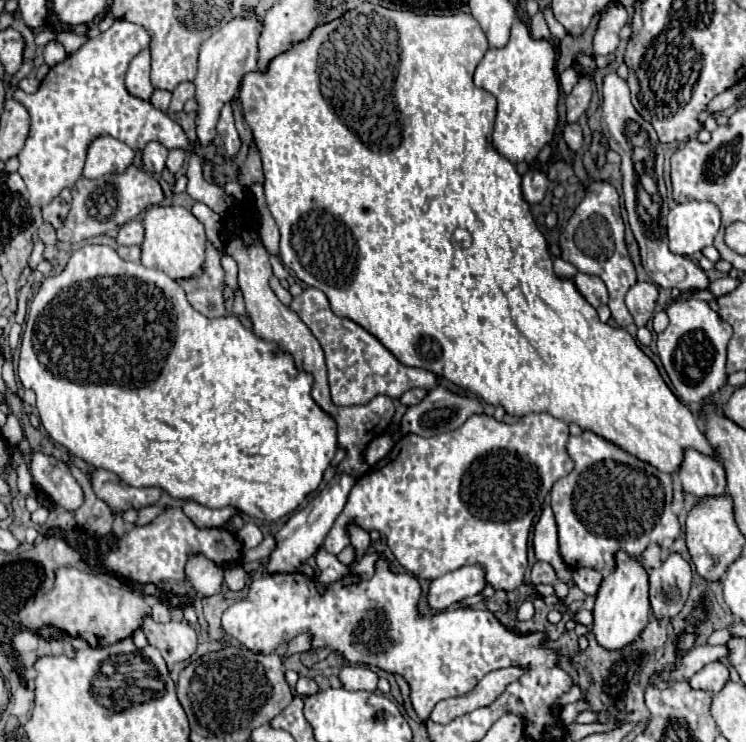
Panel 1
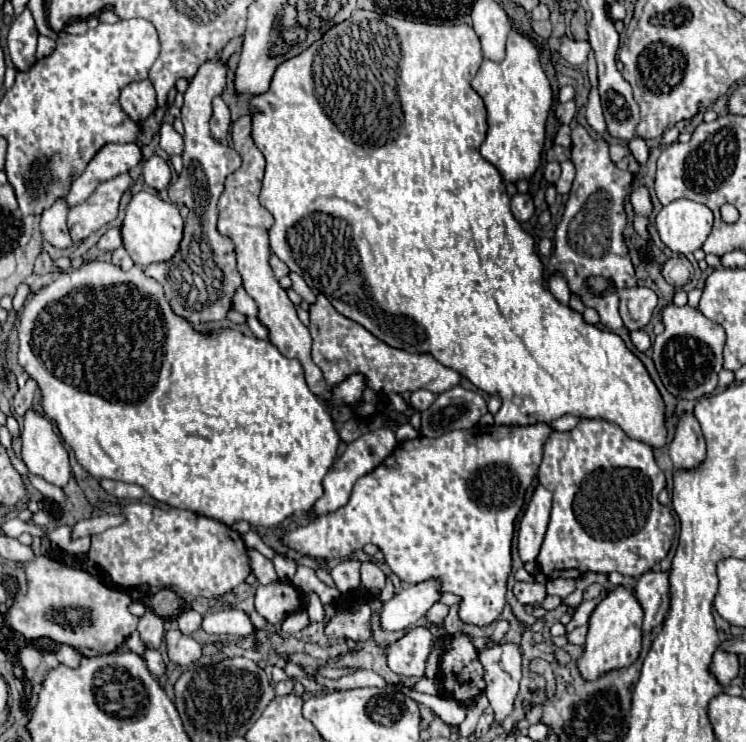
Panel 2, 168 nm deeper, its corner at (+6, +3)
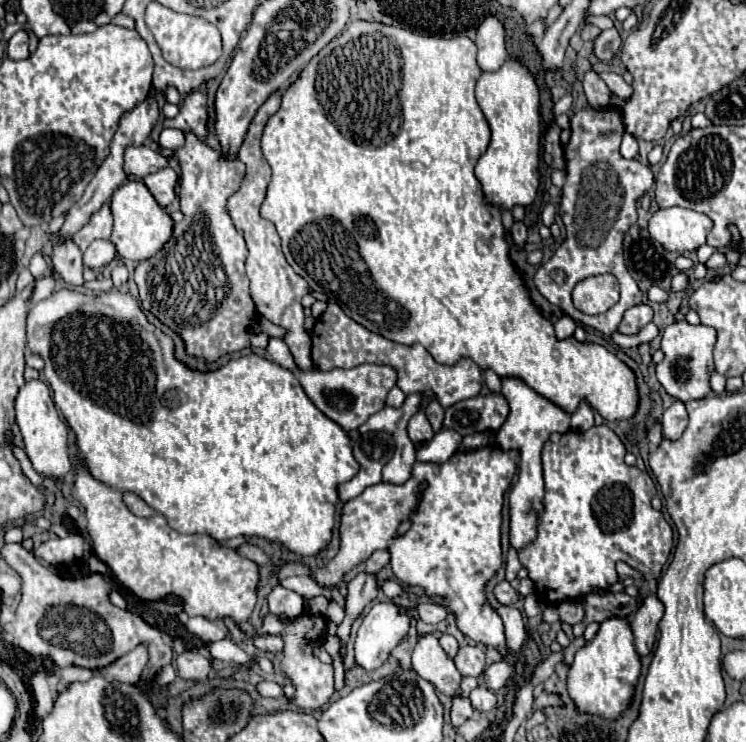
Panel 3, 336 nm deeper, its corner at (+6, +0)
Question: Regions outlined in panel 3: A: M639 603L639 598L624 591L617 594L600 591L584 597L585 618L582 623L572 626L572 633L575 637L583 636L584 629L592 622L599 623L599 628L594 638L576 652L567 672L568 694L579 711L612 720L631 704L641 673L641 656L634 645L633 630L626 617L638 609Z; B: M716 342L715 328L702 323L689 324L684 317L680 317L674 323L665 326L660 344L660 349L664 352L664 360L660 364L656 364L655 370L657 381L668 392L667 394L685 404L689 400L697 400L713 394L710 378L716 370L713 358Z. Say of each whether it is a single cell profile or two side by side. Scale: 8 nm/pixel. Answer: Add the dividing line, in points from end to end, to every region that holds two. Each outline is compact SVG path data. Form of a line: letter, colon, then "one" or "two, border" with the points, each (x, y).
A: two, border (625, 619), (613, 615), (598, 622)
B: one

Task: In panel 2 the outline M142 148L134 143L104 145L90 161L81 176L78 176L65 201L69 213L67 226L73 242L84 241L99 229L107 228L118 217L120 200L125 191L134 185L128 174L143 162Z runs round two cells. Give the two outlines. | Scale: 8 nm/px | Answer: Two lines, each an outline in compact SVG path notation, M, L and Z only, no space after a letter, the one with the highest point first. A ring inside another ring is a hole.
M136 142L104 145L71 185L65 198L67 209L81 205L100 183L129 173L143 160L142 148Z
M128 173L117 175L117 177L109 179L109 181L100 183L96 190L90 194L90 197L81 205L76 205L76 207L69 209L67 226L73 242L84 241L87 237L94 235L96 231L102 229L102 227L107 228L110 221L112 222L118 217L118 207L125 191L133 185L133 179L131 179Z

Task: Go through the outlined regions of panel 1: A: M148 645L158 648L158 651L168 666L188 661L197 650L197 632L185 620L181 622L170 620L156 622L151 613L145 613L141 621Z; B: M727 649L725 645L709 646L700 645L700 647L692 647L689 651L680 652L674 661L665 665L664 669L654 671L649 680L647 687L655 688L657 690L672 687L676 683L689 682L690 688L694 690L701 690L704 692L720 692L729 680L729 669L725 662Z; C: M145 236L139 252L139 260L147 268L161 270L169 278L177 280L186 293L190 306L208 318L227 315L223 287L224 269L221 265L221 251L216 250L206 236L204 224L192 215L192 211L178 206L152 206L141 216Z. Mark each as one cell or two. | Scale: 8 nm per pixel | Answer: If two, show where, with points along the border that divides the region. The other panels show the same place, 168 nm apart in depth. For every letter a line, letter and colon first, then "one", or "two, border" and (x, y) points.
A: one
B: two, border (723, 662), (717, 660), (704, 665), (689, 681)
C: two, border (208, 242), (205, 247), (203, 272), (197, 278), (181, 279), (179, 281)

